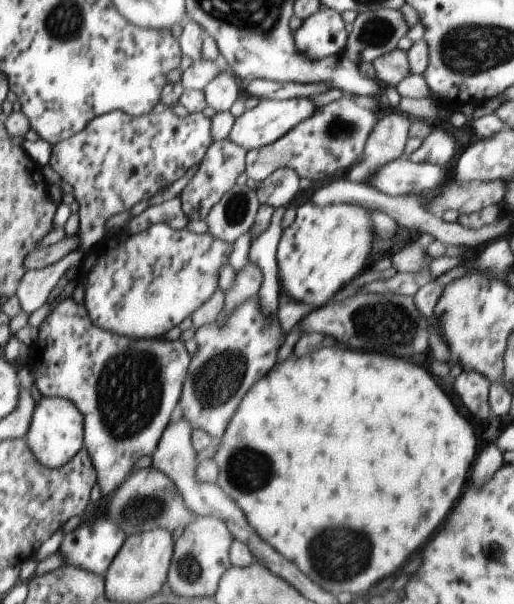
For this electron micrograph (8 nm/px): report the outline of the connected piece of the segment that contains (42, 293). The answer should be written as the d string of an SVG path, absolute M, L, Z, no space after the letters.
M77 249L56 264L27 271L17 291L23 311L31 314L41 309L51 299L53 289L59 285L61 279L65 278L67 271L73 267L81 267L85 256L84 252Z

